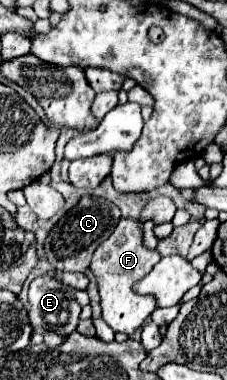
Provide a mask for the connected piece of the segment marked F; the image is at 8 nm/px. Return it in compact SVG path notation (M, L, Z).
M121 219L117 223L117 227L113 229L113 233L95 249L93 261L91 261L91 273L97 279L103 319L113 331L121 331L121 333L131 335L135 329L139 329L145 323L145 319L151 317L153 309L157 307L155 297L135 293L133 285L137 281L141 281L159 259L161 259L161 255L157 249L145 247L143 231L131 219Z

